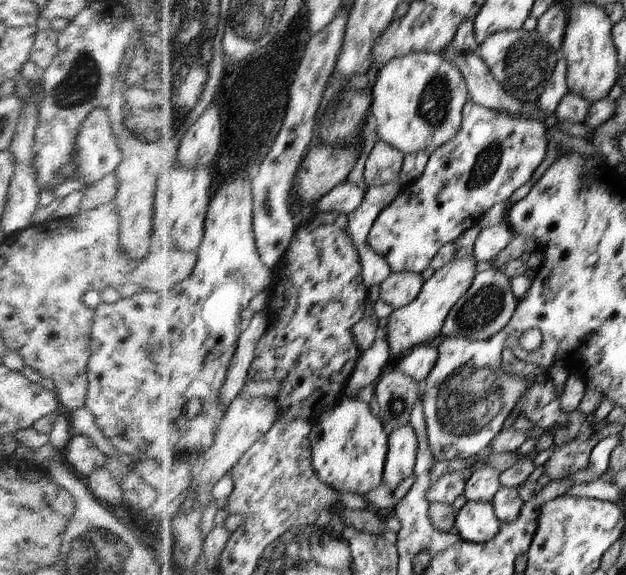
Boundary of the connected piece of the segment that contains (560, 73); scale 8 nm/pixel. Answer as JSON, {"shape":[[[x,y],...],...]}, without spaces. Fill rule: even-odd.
{"shape":[[[561,49],[557,50],[556,56],[558,59],[553,74],[537,100],[540,111],[545,111],[548,115],[554,114],[560,100],[569,91],[566,81],[566,60]]]}

